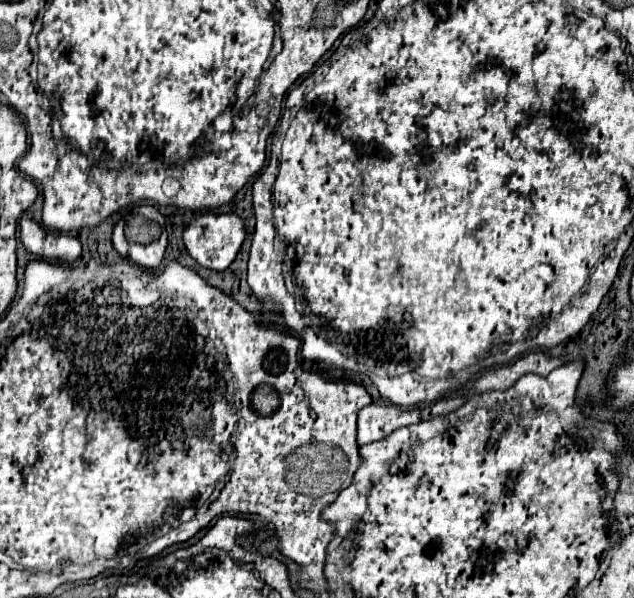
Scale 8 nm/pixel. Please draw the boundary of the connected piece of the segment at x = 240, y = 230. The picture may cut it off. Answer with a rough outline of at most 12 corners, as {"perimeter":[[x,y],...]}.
{"perimeter":[[204,213],[182,241],[198,265],[228,269],[246,225],[236,213]]}

